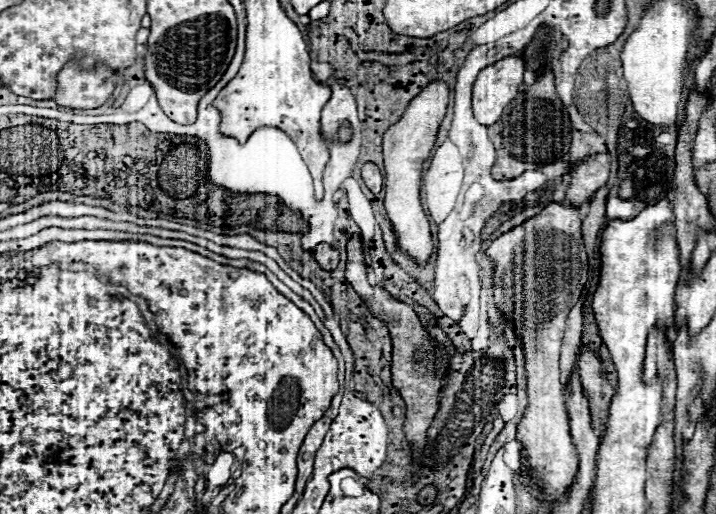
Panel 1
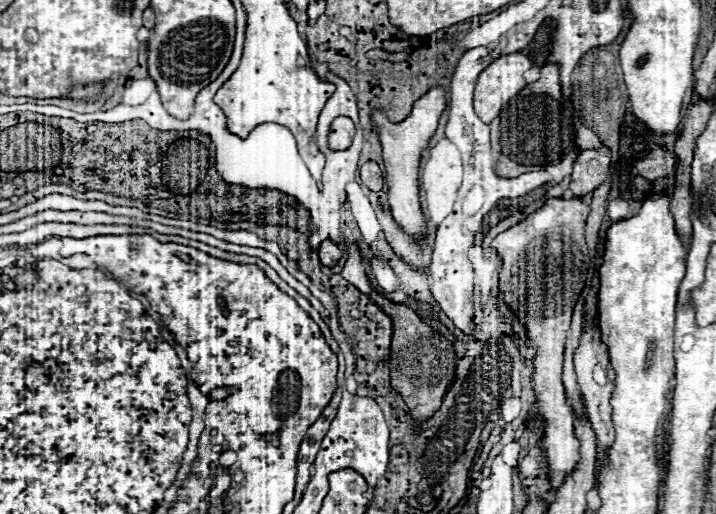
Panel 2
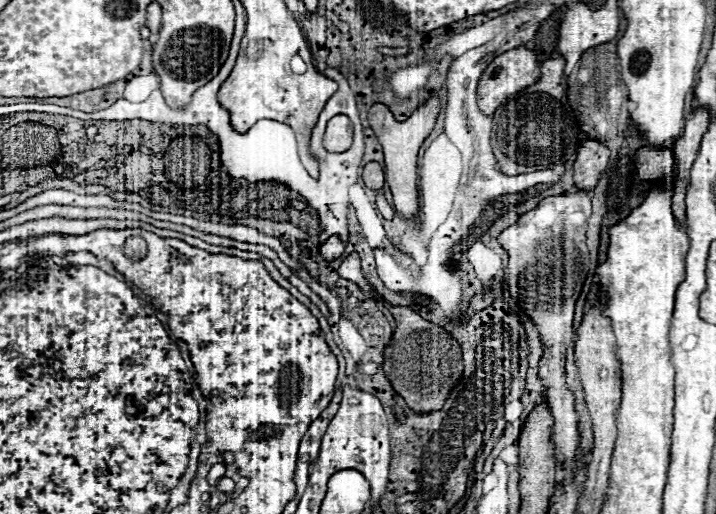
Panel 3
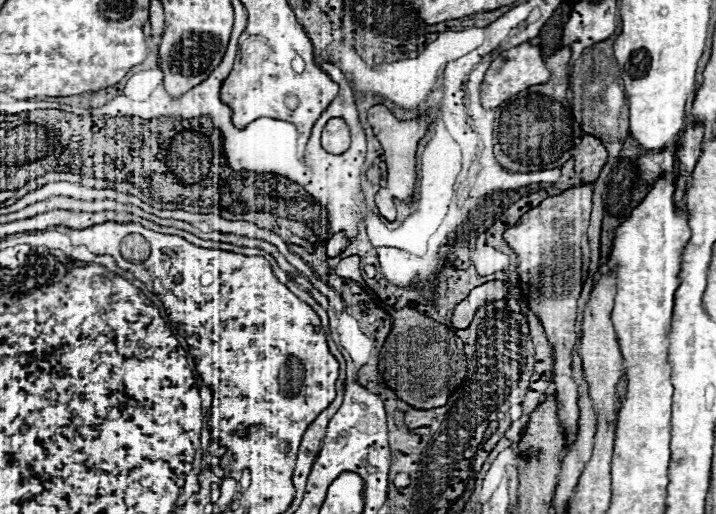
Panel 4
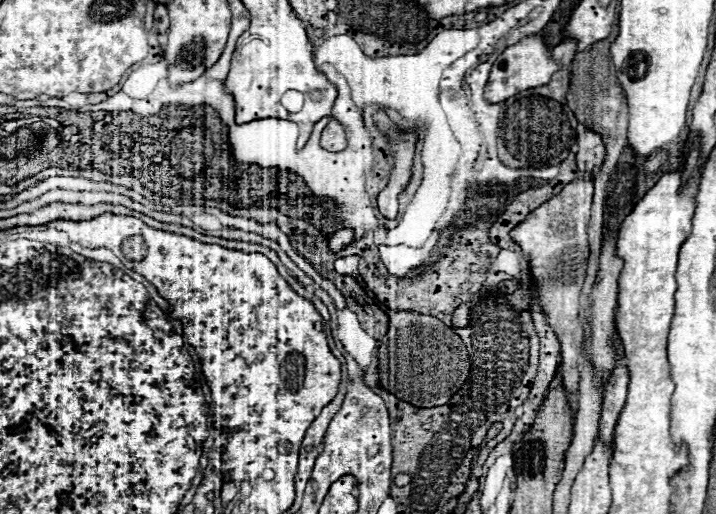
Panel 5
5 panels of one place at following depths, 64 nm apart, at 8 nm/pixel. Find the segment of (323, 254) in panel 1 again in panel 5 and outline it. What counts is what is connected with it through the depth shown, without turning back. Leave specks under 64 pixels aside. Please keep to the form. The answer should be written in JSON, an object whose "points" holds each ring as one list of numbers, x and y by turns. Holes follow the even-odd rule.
{"points":[[342,228,342,230,338,230,336,234,330,236,330,248,332,248,334,252,342,250,344,246,348,246,348,244,352,244,352,242,354,242,354,232,352,232,350,228]]}

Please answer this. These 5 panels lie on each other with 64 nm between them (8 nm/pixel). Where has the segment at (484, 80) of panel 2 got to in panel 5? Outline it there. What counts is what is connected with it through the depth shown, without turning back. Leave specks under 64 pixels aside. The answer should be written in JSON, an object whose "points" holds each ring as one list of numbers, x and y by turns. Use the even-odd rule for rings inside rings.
{"points":[[530,34,530,36,522,38,520,42,508,46,498,56,498,60,492,66,492,72,490,72,484,96,492,104,502,102,502,100,506,100,510,96,516,96,522,90,530,90,530,88,538,88,538,86,548,84,554,72,558,72,558,64,554,62,544,38,540,34]]}

